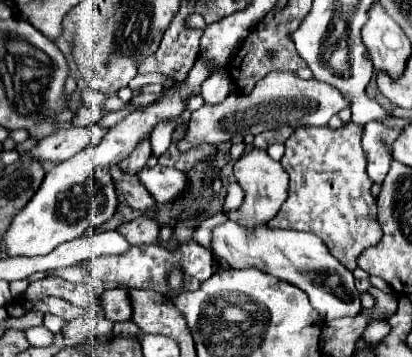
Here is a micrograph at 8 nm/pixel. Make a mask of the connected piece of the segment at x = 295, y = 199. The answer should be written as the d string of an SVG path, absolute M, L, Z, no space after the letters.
M346 124L338 130L330 126L296 128L284 142L286 152L280 160L290 176L288 198L280 212L268 222L270 228L304 230L318 236L330 254L348 270L356 268L356 258L362 250L374 246L382 238L360 138L362 128L356 124Z

